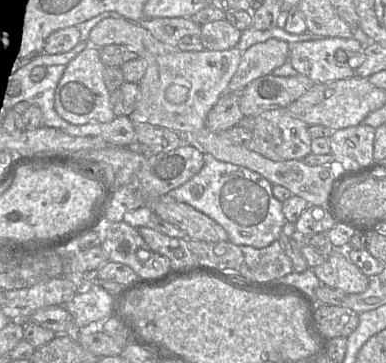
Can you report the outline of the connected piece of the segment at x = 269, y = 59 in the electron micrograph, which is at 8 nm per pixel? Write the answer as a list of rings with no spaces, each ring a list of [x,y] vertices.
[[[270,38],[252,45],[242,53],[241,62],[229,83],[229,91],[241,91],[253,80],[272,74],[289,61],[289,44]]]

